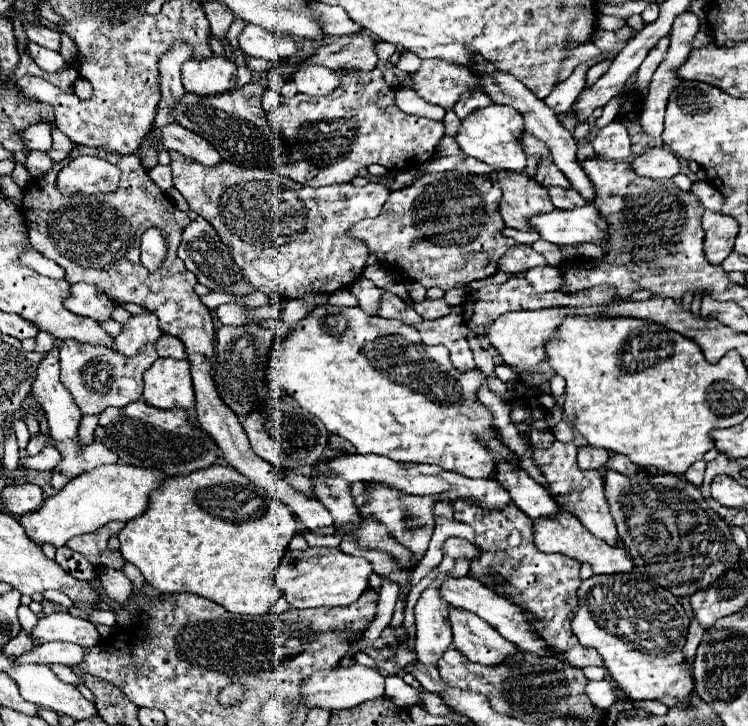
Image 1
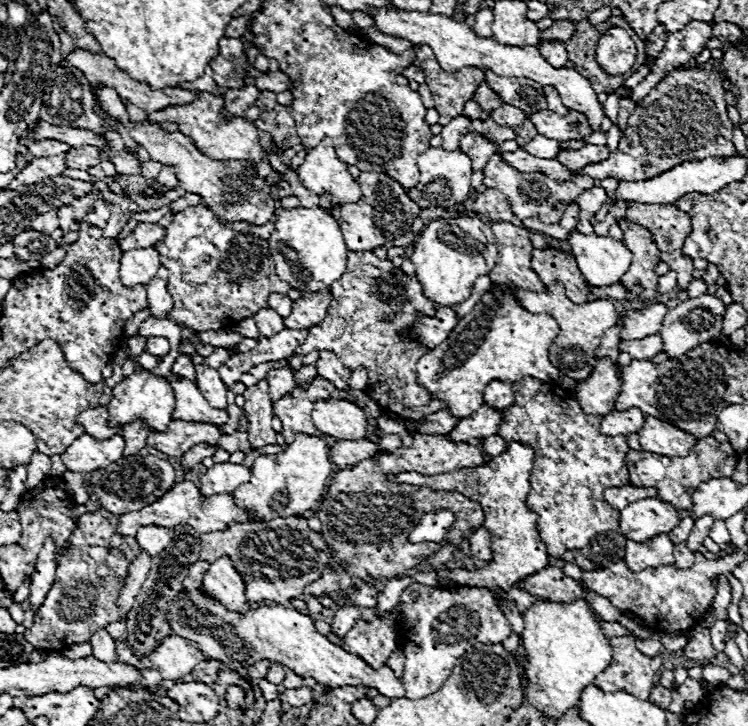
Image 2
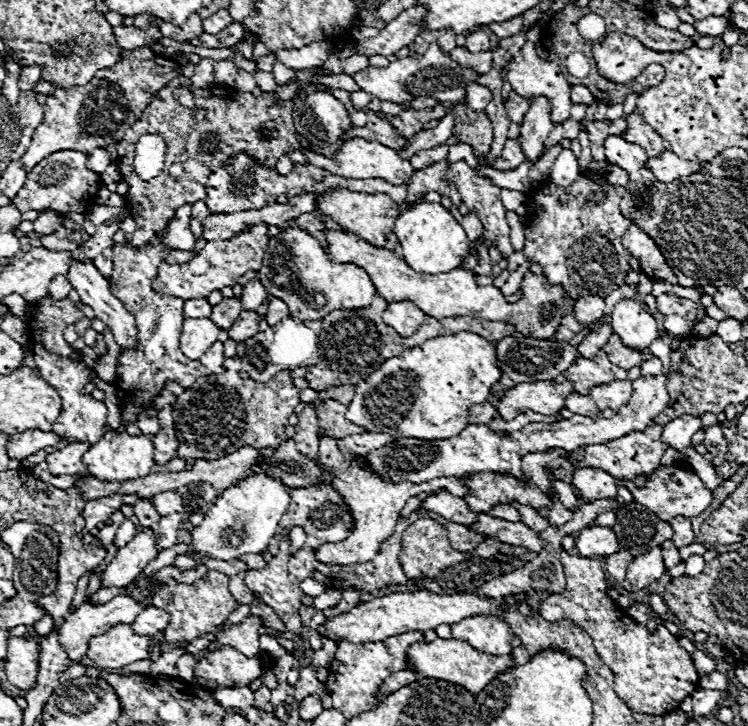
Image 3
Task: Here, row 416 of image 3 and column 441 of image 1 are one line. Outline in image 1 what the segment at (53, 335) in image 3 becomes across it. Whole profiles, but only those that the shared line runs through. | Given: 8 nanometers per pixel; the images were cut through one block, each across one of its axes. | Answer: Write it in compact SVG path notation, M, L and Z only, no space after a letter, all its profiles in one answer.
M422 60L420 68L410 74L412 88L428 104L438 104L452 110L458 96L466 90L480 90L476 76L460 64L446 60Z

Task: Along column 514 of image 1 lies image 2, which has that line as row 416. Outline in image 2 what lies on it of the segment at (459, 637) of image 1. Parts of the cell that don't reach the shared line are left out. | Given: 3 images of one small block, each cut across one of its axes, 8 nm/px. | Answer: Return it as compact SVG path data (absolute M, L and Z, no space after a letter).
M646 414L644 428L638 432L640 446L644 452L652 454L664 454L664 456L688 456L692 450L692 444L696 444L696 436L674 428L668 422L662 422L654 416Z

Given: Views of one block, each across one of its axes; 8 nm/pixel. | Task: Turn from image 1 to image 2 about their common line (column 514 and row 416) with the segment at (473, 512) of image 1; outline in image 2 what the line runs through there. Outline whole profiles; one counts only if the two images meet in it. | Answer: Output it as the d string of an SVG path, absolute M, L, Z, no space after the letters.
M522 378L512 384L514 404L504 410L504 422L500 424L498 434L506 442L524 442L534 448L534 468L530 474L530 494L526 504L532 512L538 514L538 532L542 542L548 548L548 554L560 558L566 550L578 550L588 544L588 540L596 534L616 530L618 532L618 510L604 502L604 490L612 486L628 486L630 474L626 468L626 454L630 450L626 438L612 438L600 434L600 416L588 416L580 410L580 402L568 390L558 390L554 384L540 382L536 378Z

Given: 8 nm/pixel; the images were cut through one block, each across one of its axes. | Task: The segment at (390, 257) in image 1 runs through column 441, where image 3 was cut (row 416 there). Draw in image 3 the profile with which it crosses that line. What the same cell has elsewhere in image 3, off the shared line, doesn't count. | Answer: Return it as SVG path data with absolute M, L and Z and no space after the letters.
M225 369L220 378L200 378L192 390L184 390L174 408L174 426L180 440L178 456L214 460L242 446L274 448L286 440L288 416L300 402L300 388L294 386L290 370L282 370L260 384L244 370Z

